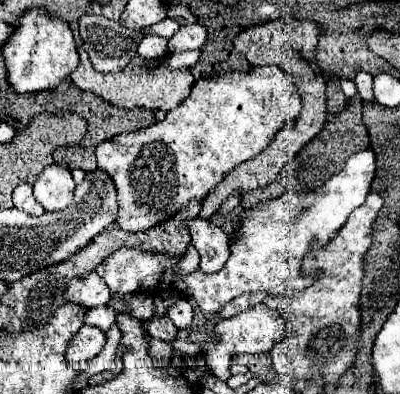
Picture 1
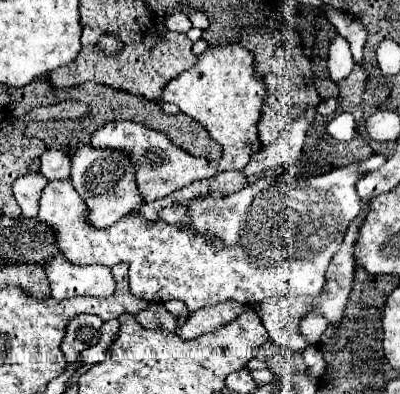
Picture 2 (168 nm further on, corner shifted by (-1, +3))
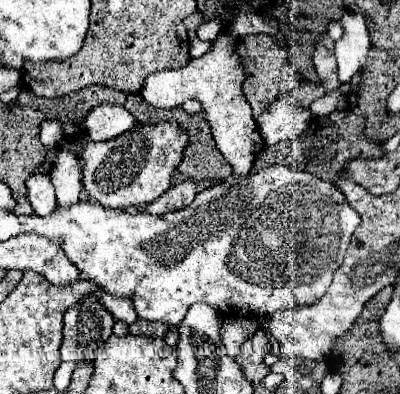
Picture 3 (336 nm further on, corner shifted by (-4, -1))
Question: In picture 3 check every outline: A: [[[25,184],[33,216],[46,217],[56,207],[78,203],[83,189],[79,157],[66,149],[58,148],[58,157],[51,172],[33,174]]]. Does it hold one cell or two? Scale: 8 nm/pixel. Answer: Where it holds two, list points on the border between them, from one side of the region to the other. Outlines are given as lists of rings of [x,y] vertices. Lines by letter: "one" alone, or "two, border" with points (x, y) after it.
A: two, border (49, 174), (54, 187), (57, 206)

